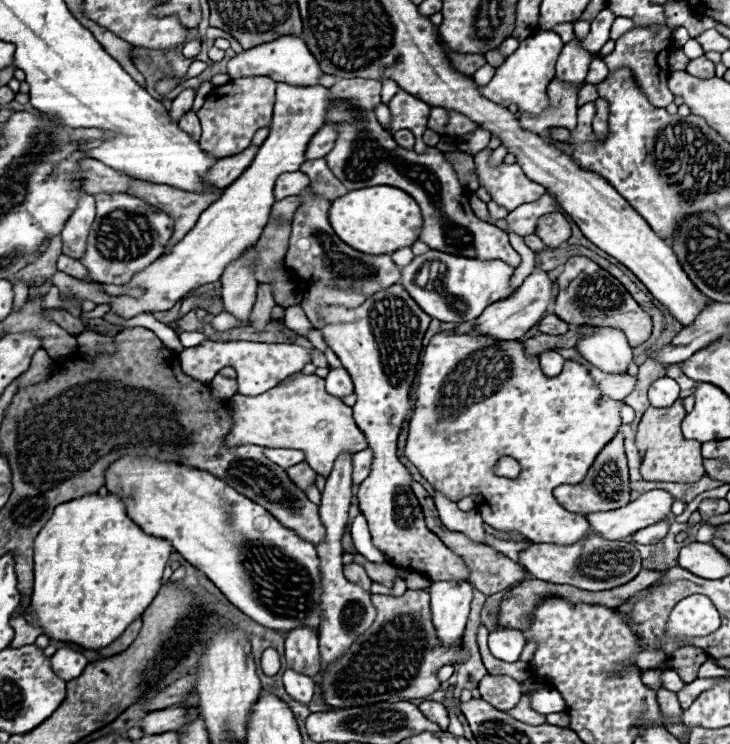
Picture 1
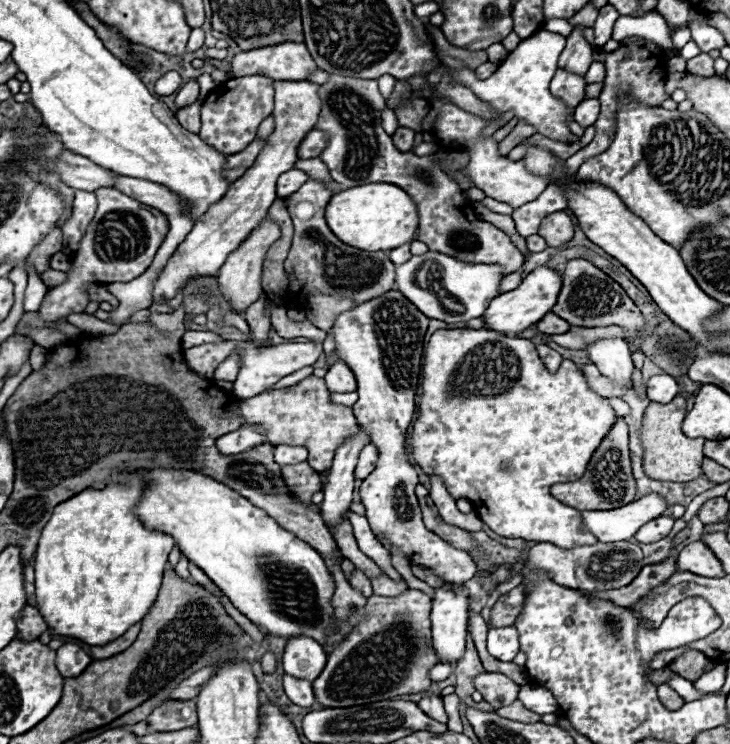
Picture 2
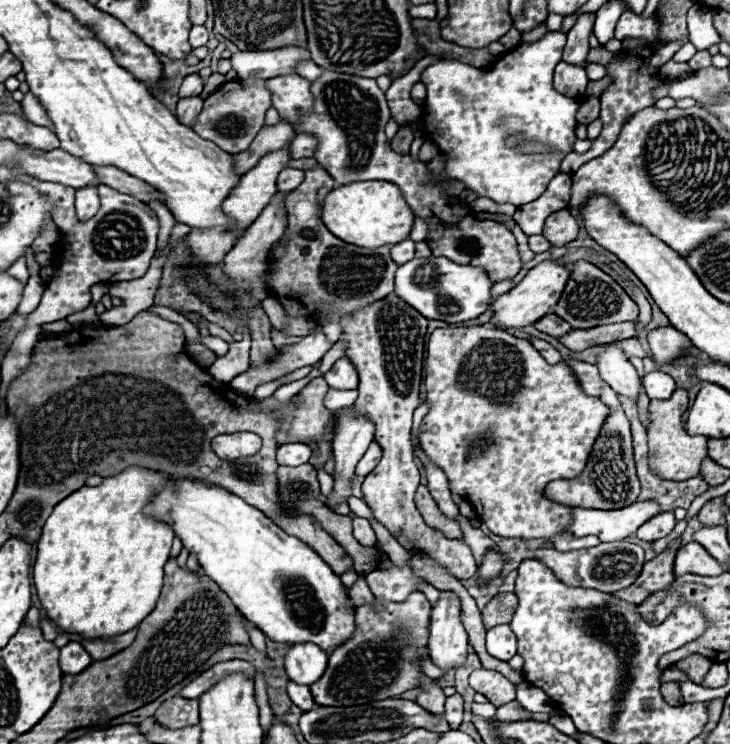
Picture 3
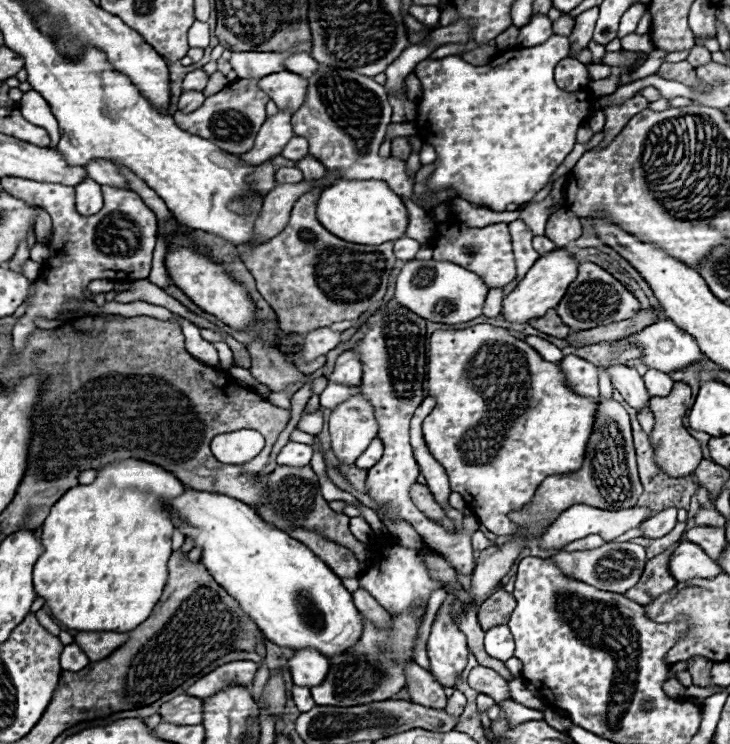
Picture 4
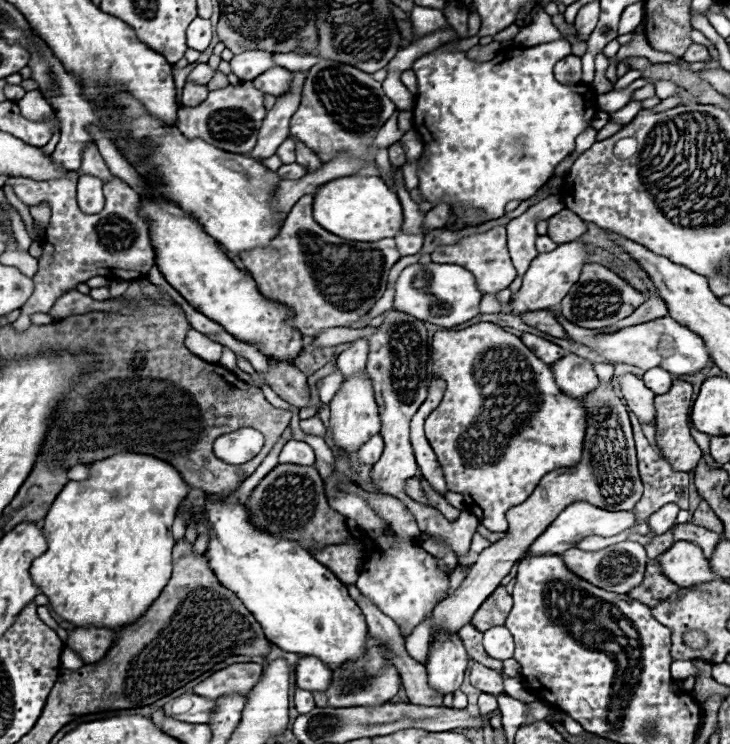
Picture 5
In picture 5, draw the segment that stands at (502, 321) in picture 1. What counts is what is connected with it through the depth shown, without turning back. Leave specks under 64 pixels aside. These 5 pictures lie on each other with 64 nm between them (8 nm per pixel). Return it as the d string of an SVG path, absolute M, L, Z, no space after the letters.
M574 240L574 242L566 242L560 244L556 250L552 252L544 252L538 254L530 268L524 274L524 282L522 288L514 294L514 302L512 302L512 312L514 314L522 314L528 310L548 310L550 306L558 306L560 300L568 294L568 290L572 288L572 284L576 284L576 280L582 274L584 264L588 264L590 252L588 246L582 240Z

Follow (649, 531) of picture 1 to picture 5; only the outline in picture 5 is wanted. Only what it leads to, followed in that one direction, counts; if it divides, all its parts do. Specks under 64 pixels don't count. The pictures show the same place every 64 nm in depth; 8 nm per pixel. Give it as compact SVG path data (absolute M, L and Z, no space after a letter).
M666 504L664 508L660 508L658 512L654 512L650 518L648 518L648 524L650 524L650 530L654 534L664 534L668 532L674 524L676 524L676 514L680 512L680 508L676 504Z

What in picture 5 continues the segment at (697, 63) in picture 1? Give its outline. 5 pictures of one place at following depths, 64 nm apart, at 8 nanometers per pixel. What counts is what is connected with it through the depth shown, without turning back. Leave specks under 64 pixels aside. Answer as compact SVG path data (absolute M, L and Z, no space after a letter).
M692 42L692 44L688 46L688 50L686 50L686 54L684 54L682 58L684 58L686 62L702 62L702 60L706 60L708 56L710 56L710 54L708 54L706 46Z

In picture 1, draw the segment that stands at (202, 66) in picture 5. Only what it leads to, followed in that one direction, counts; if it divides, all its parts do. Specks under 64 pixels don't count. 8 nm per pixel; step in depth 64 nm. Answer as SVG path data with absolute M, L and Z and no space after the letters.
M192 88L182 90L182 92L174 98L172 108L170 108L170 116L172 116L172 120L174 120L174 122L178 122L178 120L180 120L180 116L192 108L194 98L196 98L196 90L192 90Z

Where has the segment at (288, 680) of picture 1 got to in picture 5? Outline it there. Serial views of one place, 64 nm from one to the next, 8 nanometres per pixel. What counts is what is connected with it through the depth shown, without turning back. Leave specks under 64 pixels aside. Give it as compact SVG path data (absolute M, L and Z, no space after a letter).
M296 690L294 694L294 706L300 714L308 714L314 704L312 704L312 692L306 692L306 690Z

